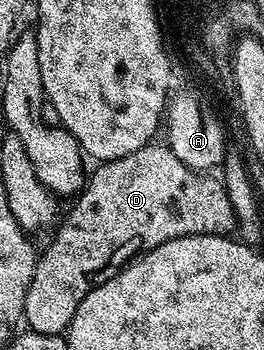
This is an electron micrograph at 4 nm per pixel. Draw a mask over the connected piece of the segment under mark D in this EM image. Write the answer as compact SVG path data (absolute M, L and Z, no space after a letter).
M152 142L119 156L115 160L104 160L95 173L86 177L82 192L78 193L75 205L62 217L61 223L54 229L55 237L47 249L38 253L35 262L33 282L25 294L23 320L26 327L37 334L66 333L71 325L77 306L85 294L93 291L98 284L113 278L132 260L153 250L173 238L182 236L225 236L236 231L233 206L223 186L222 179L211 174L200 174L185 166L177 154L163 142Z

